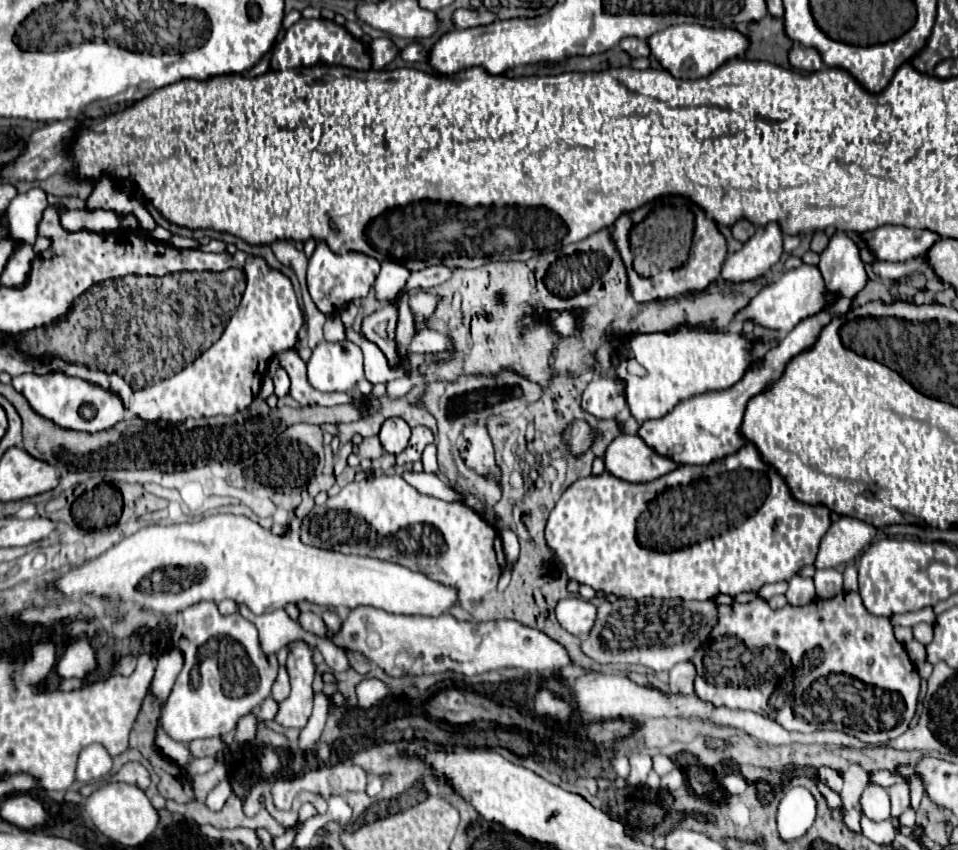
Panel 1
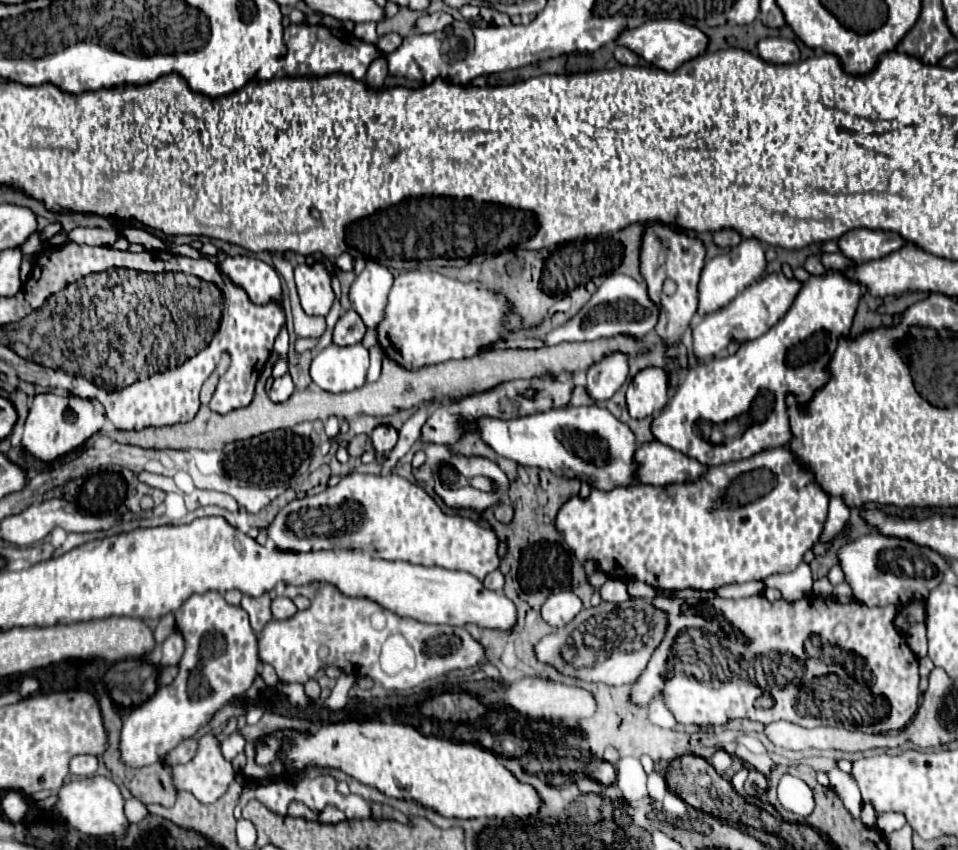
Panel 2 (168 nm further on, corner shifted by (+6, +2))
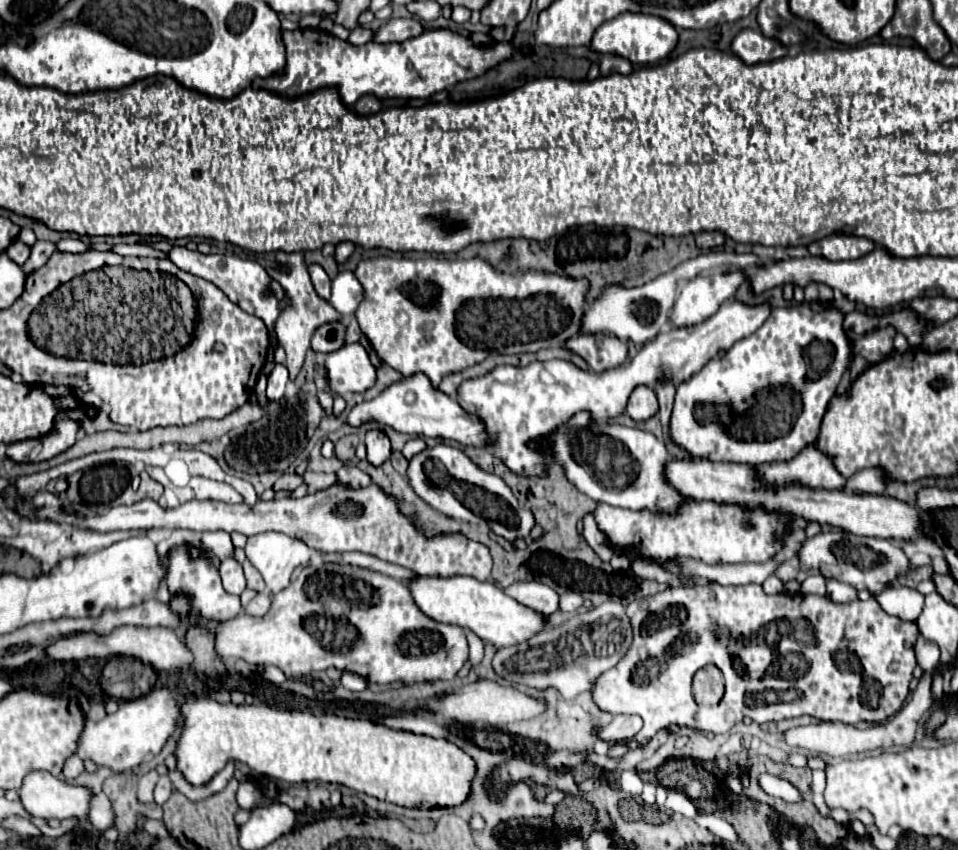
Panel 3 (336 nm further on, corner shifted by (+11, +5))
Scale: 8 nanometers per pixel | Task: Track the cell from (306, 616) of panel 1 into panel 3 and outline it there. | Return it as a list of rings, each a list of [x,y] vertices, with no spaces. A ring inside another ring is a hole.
[[[257,593],[245,607],[243,607],[243,613],[251,615],[251,617],[261,617],[265,615],[265,611],[269,609],[269,603],[271,603],[271,597],[267,593]]]

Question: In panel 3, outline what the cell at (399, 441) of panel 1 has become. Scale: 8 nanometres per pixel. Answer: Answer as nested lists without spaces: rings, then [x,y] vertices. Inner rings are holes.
[[[377,429],[367,431],[365,445],[367,445],[367,461],[375,467],[385,463],[391,455],[391,443],[383,431],[377,431]]]

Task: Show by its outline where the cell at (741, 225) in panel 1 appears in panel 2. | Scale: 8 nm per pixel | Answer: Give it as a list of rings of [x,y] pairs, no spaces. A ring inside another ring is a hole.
[[[732,228],[718,230],[718,232],[714,234],[714,242],[716,242],[720,248],[726,248],[726,246],[736,246],[740,240],[742,240],[742,236],[740,236],[736,230],[732,230]]]

